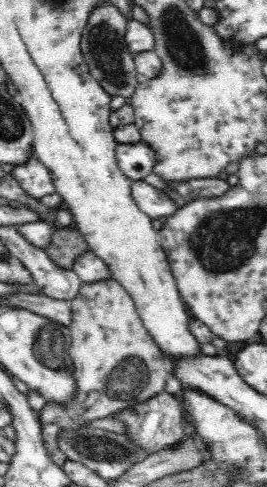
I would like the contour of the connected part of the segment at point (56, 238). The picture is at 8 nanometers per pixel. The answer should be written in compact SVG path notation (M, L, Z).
M67 227L52 230L48 241L41 247L54 265L66 270L71 269L74 256L87 249L88 245L82 234Z

